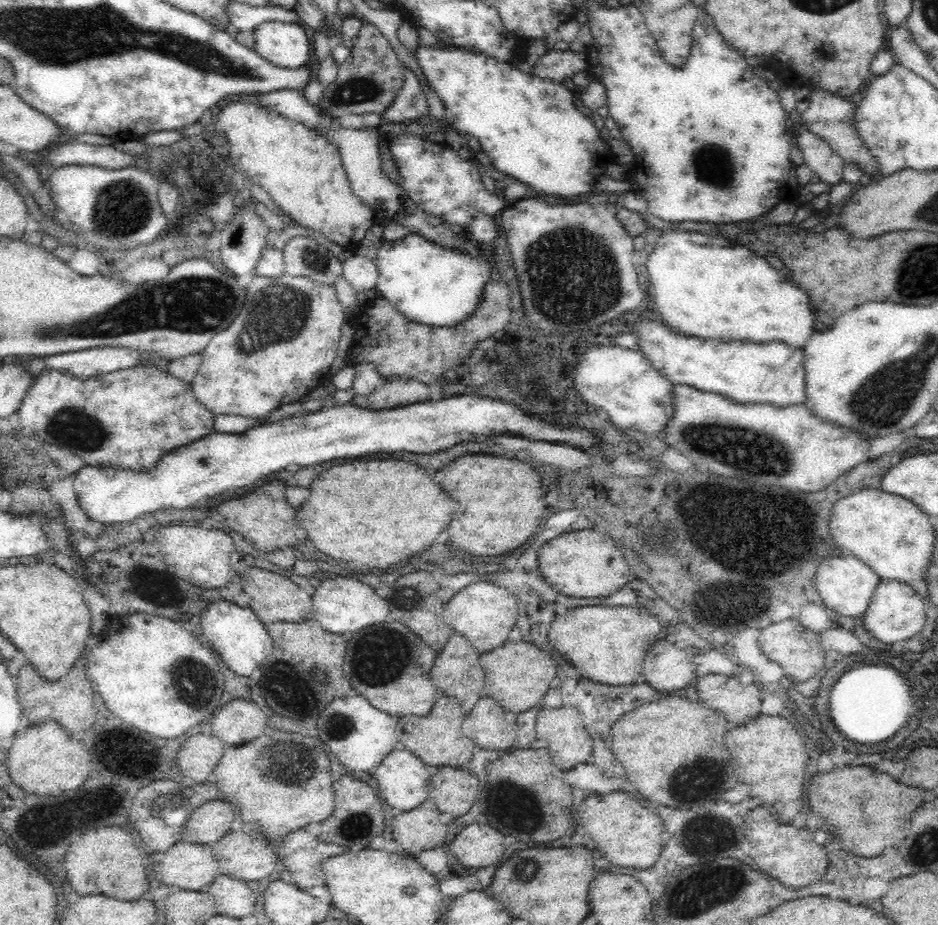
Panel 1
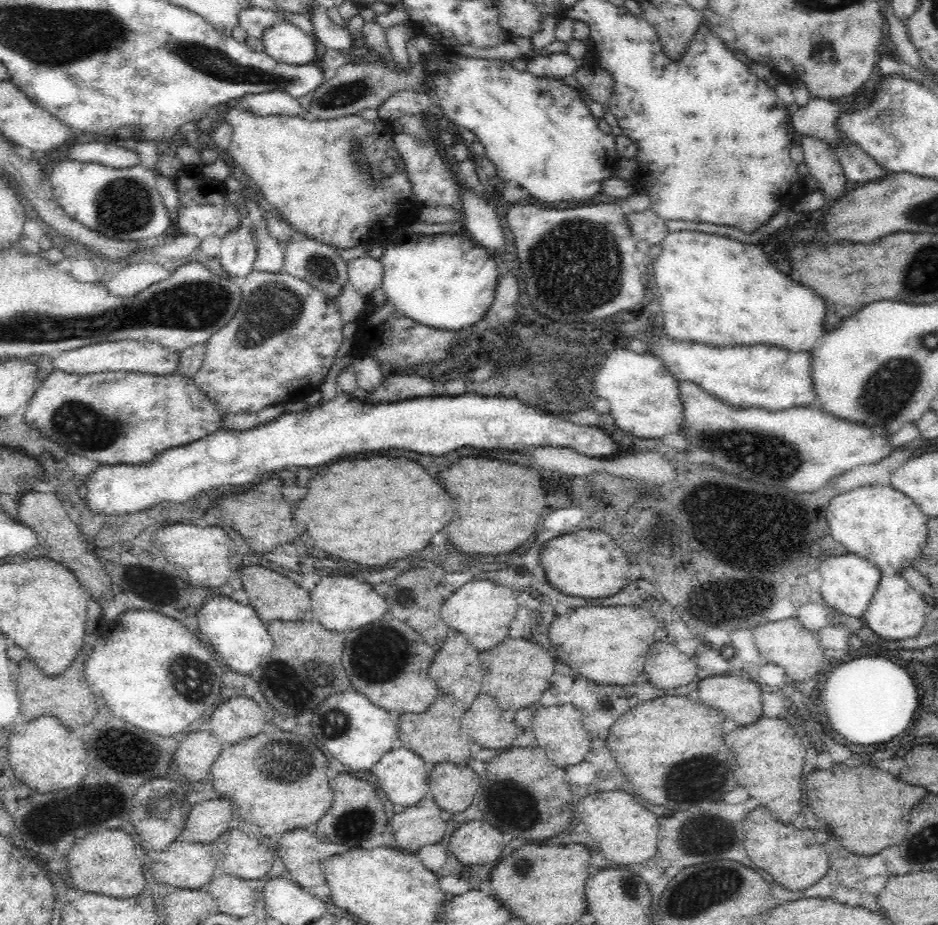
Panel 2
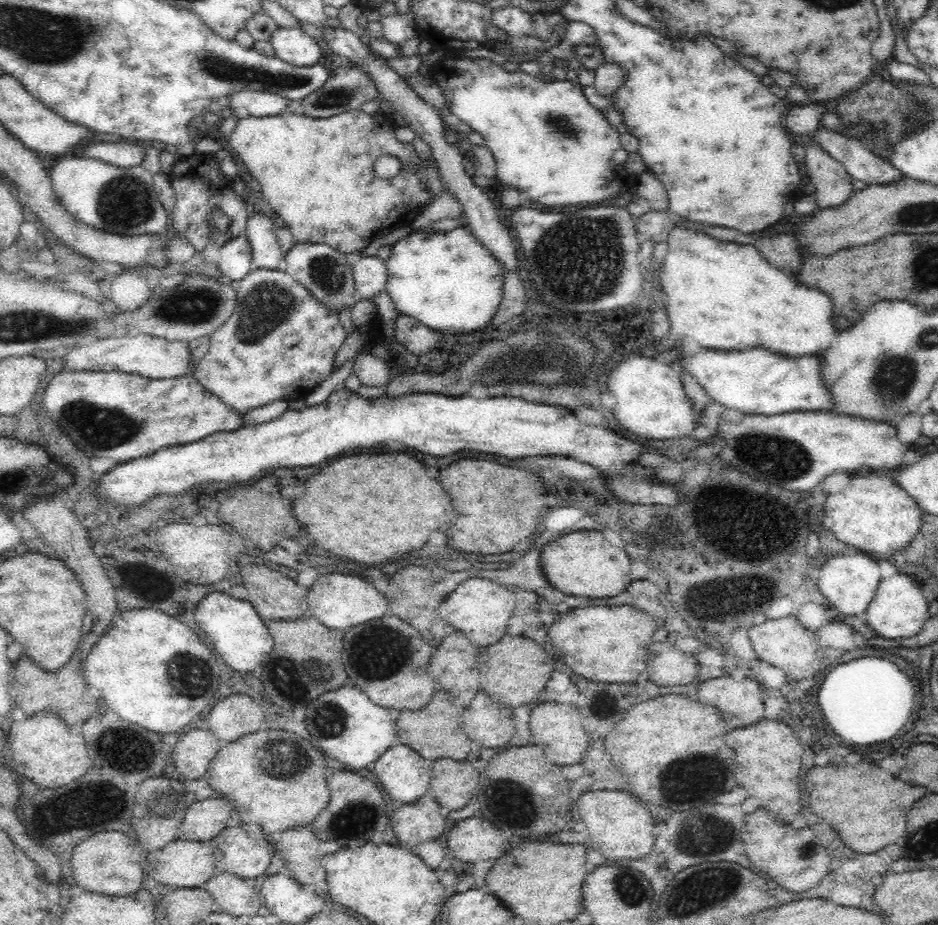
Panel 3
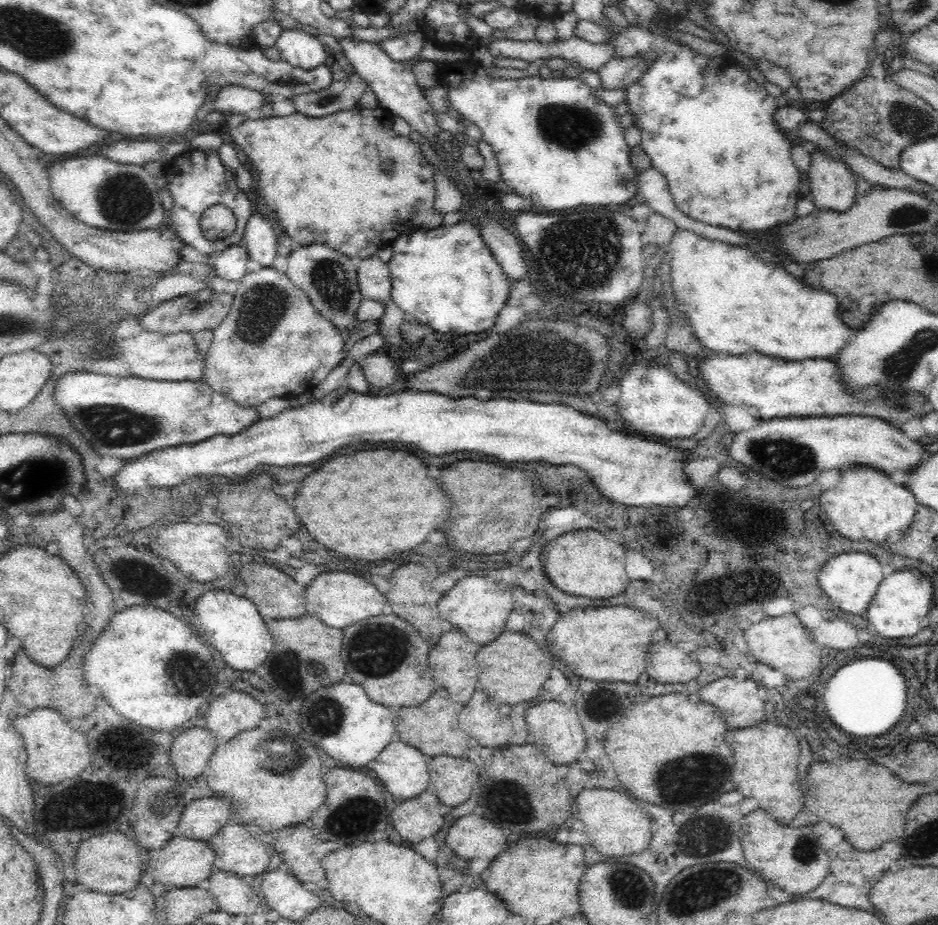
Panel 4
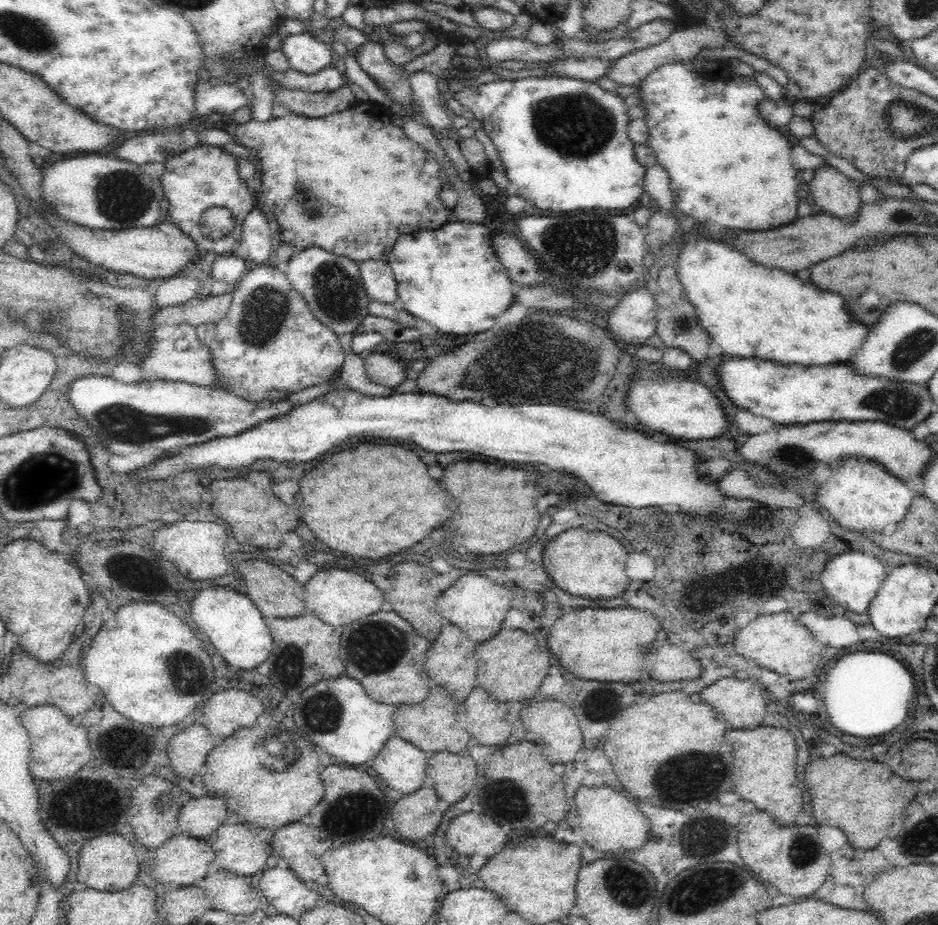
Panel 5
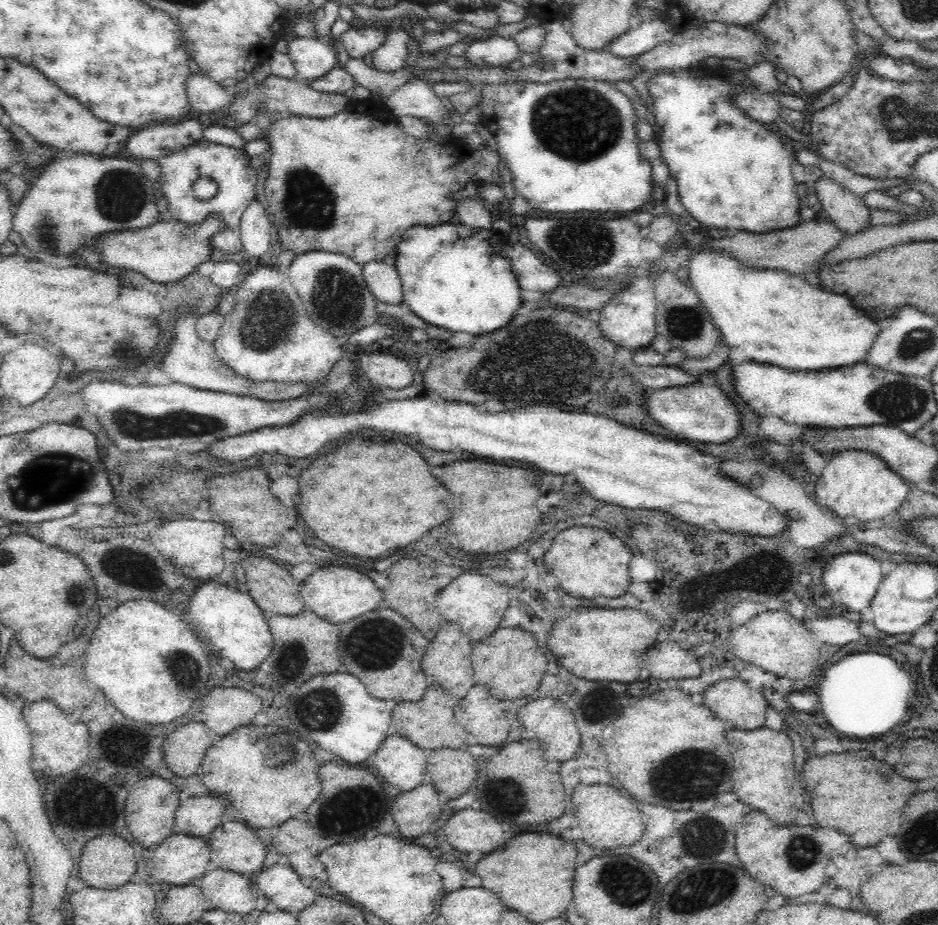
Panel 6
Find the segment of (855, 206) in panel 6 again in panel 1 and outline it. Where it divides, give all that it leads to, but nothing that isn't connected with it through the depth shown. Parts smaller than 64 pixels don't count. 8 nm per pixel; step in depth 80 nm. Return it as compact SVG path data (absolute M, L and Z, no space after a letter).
M802 125L798 132L797 147L801 150L803 162L809 166L821 182L836 185L842 181L845 163L823 138Z

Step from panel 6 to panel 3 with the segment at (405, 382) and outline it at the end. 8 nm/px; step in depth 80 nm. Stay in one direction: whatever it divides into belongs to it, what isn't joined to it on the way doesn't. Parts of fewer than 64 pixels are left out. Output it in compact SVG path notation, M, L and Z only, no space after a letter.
M360 352L353 362L353 375L360 379L362 386L382 387L390 382L389 361L381 355Z

